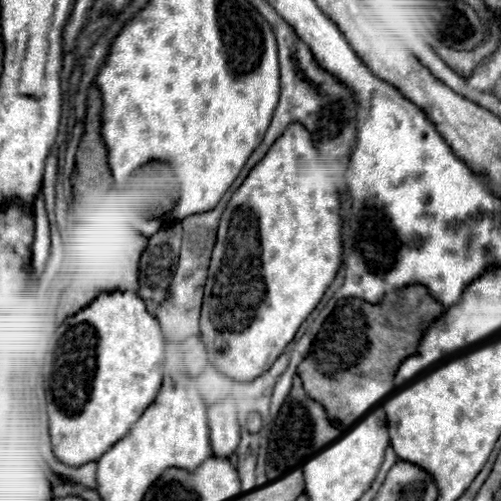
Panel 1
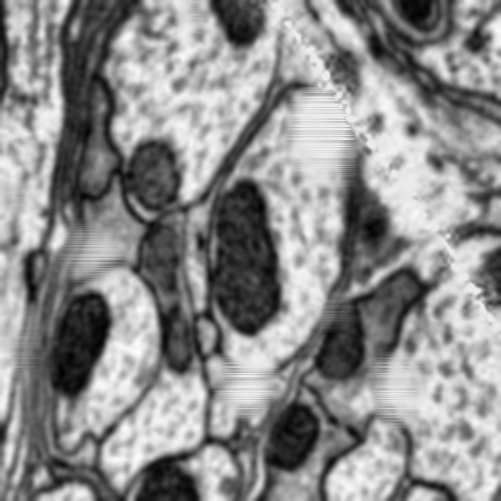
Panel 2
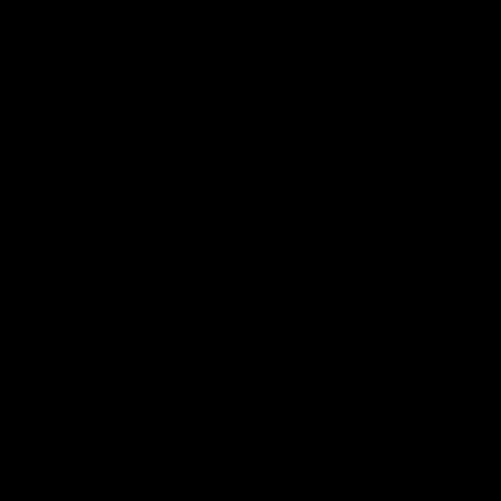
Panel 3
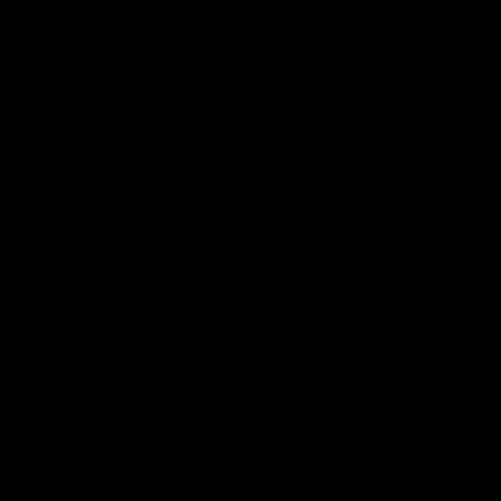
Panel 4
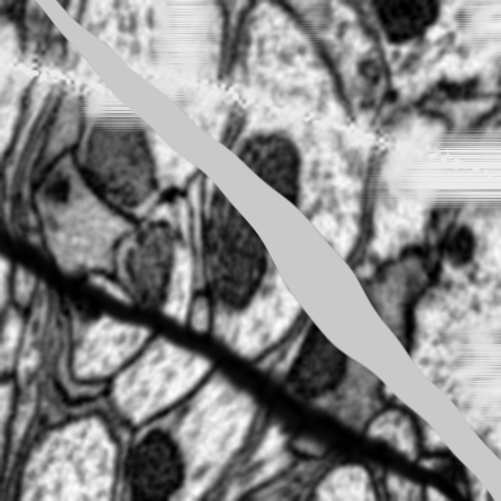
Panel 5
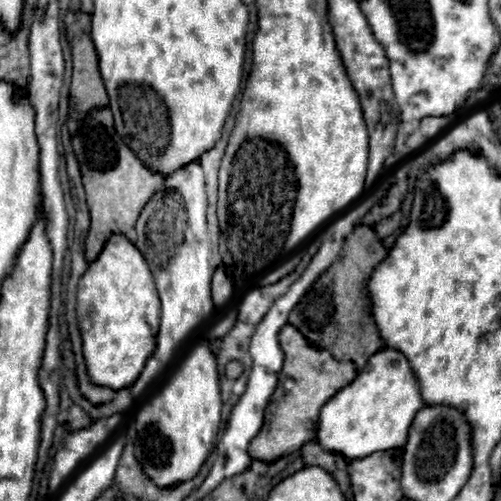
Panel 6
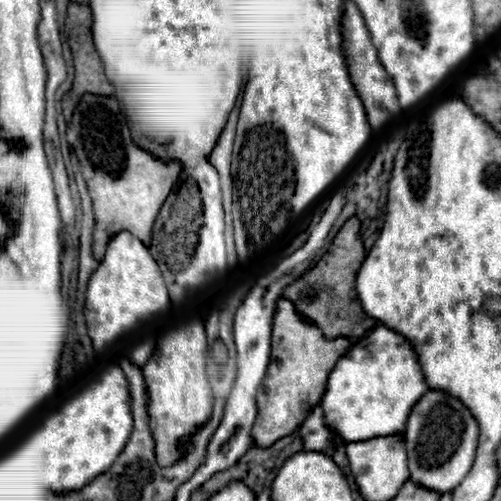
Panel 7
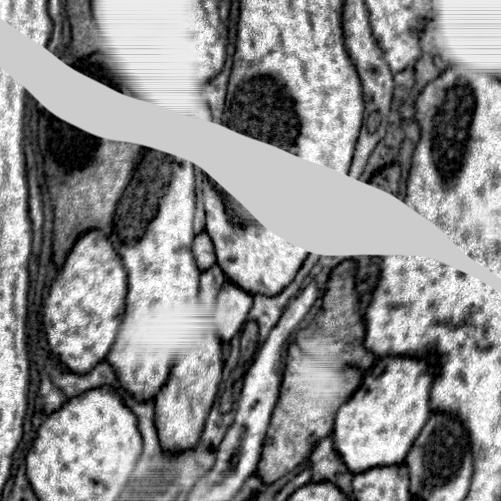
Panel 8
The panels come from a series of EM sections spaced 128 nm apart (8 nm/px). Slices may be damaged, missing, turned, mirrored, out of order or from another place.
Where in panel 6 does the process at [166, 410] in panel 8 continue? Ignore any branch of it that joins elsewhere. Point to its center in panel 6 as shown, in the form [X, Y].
[177, 421]

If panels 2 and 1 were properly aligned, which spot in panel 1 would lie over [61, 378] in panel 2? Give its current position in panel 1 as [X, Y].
[57, 384]

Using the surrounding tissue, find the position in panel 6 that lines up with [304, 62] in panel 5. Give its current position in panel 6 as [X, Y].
[325, 72]

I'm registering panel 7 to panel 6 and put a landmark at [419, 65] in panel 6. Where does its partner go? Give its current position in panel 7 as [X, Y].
[423, 72]

